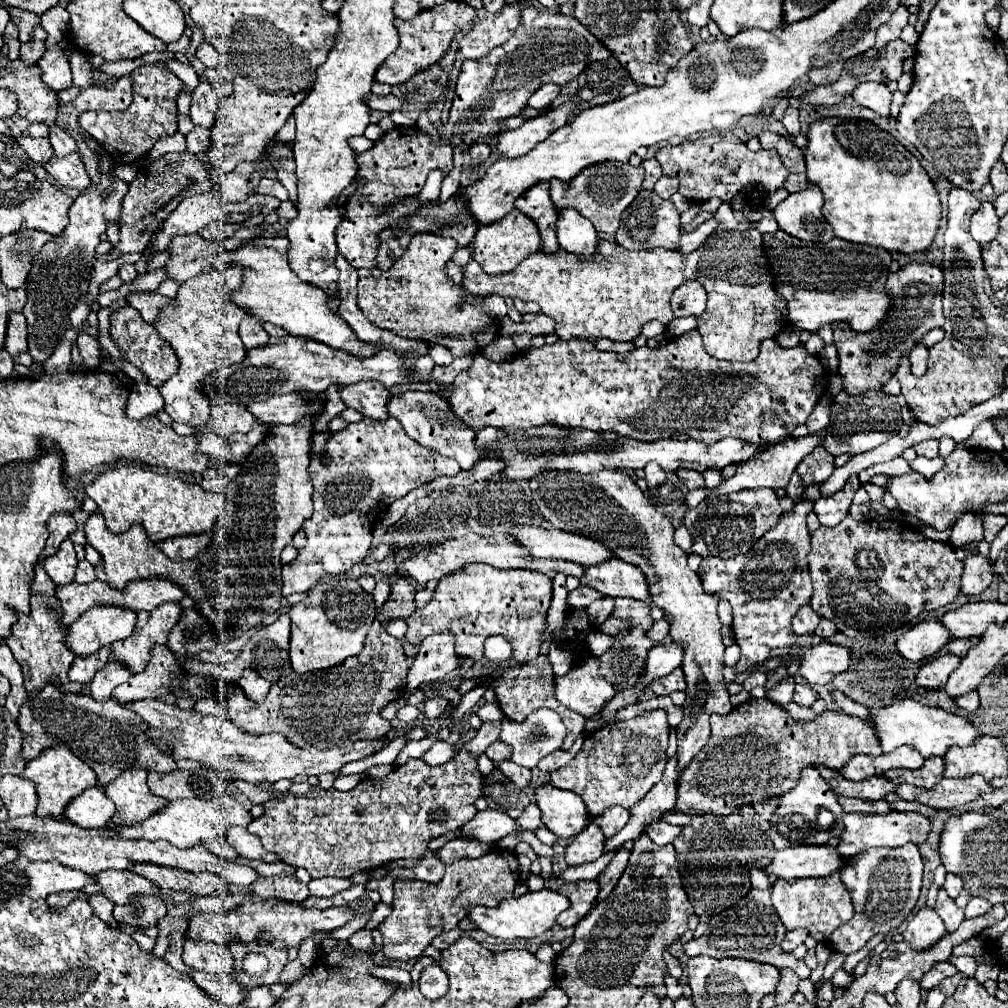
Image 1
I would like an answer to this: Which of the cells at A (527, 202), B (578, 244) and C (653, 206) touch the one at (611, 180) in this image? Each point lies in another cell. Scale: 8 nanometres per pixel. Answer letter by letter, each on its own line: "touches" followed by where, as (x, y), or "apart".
A: touches (550, 196)
B: touches (580, 215)
C: touches (624, 210)

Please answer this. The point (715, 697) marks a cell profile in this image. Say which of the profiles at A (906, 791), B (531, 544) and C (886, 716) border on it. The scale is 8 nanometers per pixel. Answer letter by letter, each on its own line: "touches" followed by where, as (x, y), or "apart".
A: apart
B: touches (586, 537)
C: apart

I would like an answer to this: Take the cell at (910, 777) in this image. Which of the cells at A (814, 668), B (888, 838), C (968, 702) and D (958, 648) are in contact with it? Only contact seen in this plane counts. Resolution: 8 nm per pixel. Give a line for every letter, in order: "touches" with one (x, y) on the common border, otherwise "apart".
A: apart
B: apart
C: apart
D: apart

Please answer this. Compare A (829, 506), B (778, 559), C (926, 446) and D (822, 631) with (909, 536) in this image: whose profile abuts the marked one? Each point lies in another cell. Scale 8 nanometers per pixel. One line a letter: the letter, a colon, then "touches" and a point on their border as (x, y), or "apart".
A: touches (833, 525)
B: touches (808, 568)
C: apart
D: touches (830, 621)

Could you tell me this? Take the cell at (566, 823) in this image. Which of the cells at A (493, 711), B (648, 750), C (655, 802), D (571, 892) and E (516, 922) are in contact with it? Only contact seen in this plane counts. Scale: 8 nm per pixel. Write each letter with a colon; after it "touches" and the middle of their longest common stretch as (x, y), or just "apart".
A: apart
B: touches (576, 795)
C: apart
D: apart
E: apart

